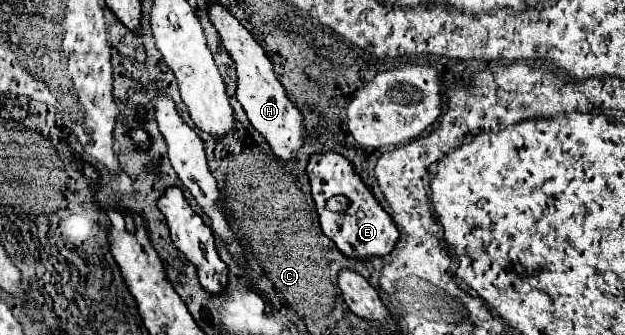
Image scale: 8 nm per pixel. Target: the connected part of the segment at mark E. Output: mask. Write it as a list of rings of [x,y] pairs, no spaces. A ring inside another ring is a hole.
[[[317,153],[309,159],[307,175],[311,179],[311,191],[317,205],[321,229],[345,257],[371,259],[371,257],[385,257],[393,251],[399,239],[399,231],[393,219],[389,217],[389,213],[383,211],[383,207],[377,203],[377,199],[371,195],[371,191],[365,187],[365,183],[345,157],[337,153]],[[335,195],[345,195],[349,199],[351,205],[347,211],[327,209],[327,201]]]

